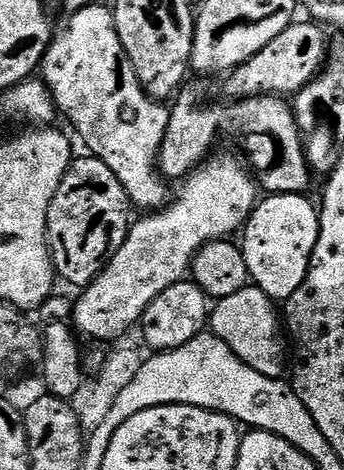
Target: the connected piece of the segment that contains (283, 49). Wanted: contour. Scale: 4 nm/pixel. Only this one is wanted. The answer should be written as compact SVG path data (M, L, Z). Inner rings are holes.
M313 20L305 21L291 22L288 28L284 28L284 32L280 32L280 36L276 36L276 40L272 40L272 44L260 48L256 56L229 71L221 79L222 94L226 97L223 99L233 104L248 98L293 96L300 93L320 73L328 57L327 31Z

